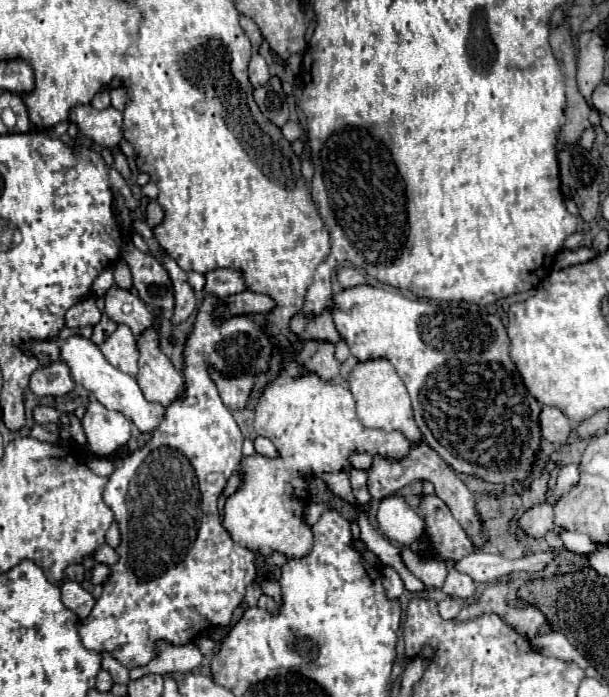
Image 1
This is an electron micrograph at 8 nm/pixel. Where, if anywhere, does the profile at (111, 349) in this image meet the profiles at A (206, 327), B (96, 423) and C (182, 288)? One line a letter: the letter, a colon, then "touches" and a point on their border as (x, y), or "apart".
A: apart
B: apart
C: apart

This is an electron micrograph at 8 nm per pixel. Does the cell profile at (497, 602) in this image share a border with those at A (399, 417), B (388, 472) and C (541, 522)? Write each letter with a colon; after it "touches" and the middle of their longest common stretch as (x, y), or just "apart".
A: apart
B: apart
C: apart

